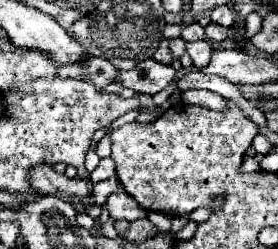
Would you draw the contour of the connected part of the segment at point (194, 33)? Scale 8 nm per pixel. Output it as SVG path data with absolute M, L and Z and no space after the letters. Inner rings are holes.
M192 23L192 25L188 25L184 31L182 31L182 35L180 35L184 41L192 41L192 39L204 39L204 29L198 25L198 23Z

